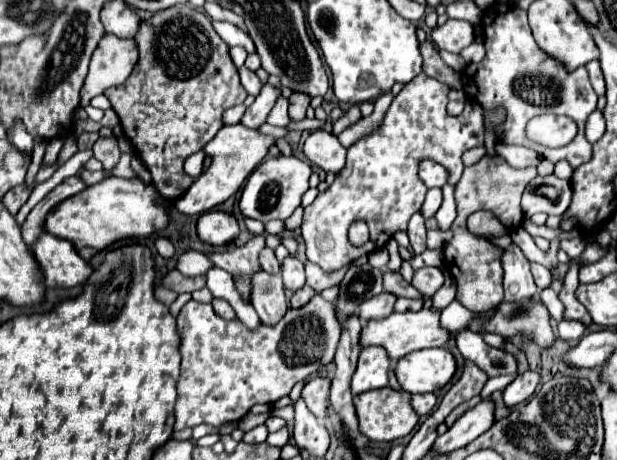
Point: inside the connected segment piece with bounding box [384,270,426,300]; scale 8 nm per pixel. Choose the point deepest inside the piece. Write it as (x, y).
(394, 283)

